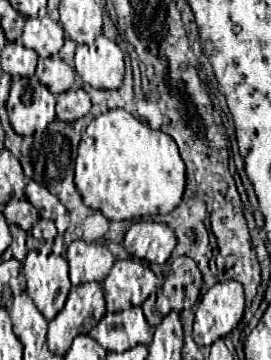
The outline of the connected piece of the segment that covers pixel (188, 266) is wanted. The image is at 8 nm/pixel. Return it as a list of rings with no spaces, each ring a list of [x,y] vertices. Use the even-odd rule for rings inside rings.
[[[180,256],[172,262],[163,286],[157,293],[156,309],[161,316],[171,311],[182,312],[198,302],[202,274],[192,258]]]

